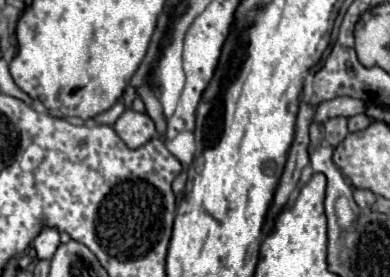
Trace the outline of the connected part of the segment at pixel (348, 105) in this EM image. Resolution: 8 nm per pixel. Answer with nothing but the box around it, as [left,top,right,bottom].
[314,96,366,124]

